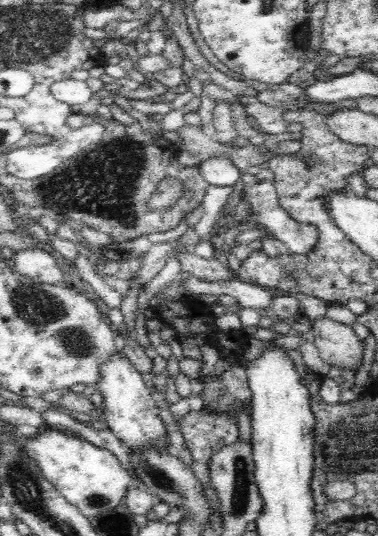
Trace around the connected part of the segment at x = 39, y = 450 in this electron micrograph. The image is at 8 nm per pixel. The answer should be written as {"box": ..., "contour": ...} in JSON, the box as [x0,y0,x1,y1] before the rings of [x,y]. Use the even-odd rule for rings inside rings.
{"box":[27,428,132,517],"contour":[[[46,428],[42,433],[33,430],[33,436],[27,436],[27,451],[36,458],[36,464],[42,468],[44,476],[56,486],[65,500],[84,517],[96,517],[109,509],[114,509],[125,499],[125,493],[131,485],[132,475],[114,453],[94,446],[77,434],[64,433],[64,429]]]}

